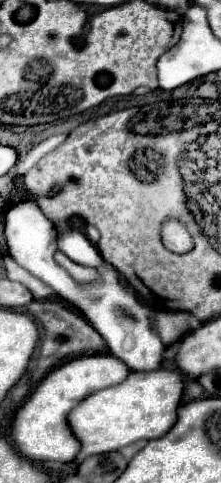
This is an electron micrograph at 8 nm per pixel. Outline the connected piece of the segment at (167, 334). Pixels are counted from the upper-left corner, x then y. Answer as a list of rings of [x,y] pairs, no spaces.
[[[156,311],[152,319],[152,329],[160,335],[162,343],[168,347],[184,337],[184,333],[190,331],[188,325],[190,313],[188,311],[176,311],[176,313],[166,313],[166,311]]]

